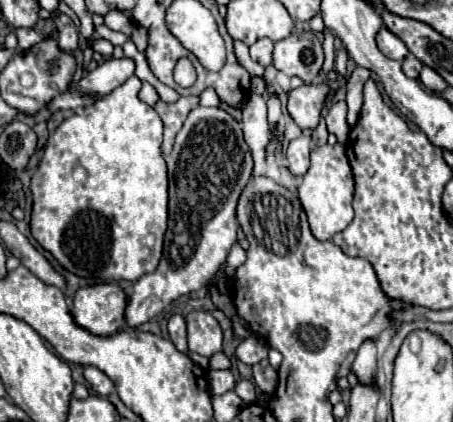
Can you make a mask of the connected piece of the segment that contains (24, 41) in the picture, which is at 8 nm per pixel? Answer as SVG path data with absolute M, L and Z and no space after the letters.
M19 28L17 30L17 38L19 38L19 46L23 50L27 50L27 48L39 44L39 42L43 42L43 36L35 28Z

